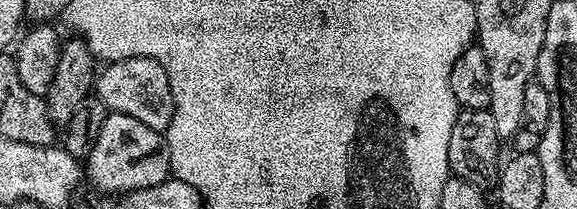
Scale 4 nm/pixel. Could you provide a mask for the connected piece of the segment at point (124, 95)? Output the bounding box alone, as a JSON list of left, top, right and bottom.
[94,56,176,133]

